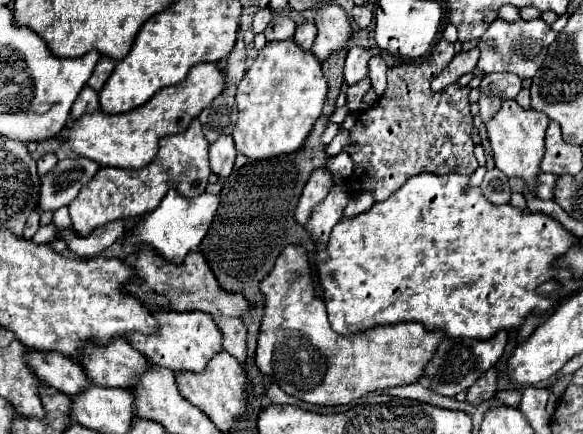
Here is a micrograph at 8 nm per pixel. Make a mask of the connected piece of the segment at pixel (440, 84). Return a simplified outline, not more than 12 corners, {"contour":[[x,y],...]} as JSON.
{"contour":[[479,49],[455,55],[445,71],[433,79],[435,91],[457,83],[471,73],[479,59]]}

